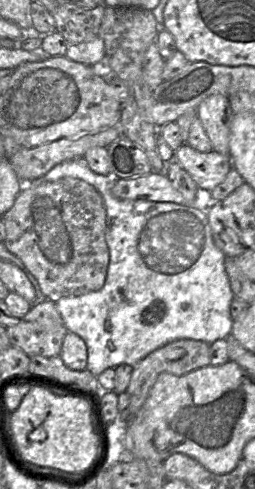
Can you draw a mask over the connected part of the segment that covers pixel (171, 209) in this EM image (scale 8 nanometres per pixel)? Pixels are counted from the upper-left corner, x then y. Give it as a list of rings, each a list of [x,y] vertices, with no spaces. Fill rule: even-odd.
[[[82,158],[62,163],[67,165],[67,169],[64,170],[67,170],[69,174],[77,175],[77,179],[87,182],[97,190],[103,199],[106,210],[105,241],[109,249],[109,265],[103,287],[98,291],[79,296],[62,297],[55,302],[56,309],[66,329],[80,336],[87,346],[88,360],[86,369],[95,376],[98,376],[107,368],[115,368],[121,364],[134,366],[151,352],[175,340],[193,339],[212,344],[216,340],[225,339],[230,336],[234,321],[230,314],[230,304],[235,296],[231,290],[229,279],[225,271],[224,261],[226,256],[214,243],[206,209],[203,208],[203,201],[183,205],[173,202],[155,202],[145,199],[119,199],[111,192],[111,187],[115,180],[111,175],[100,175],[93,172]]]

